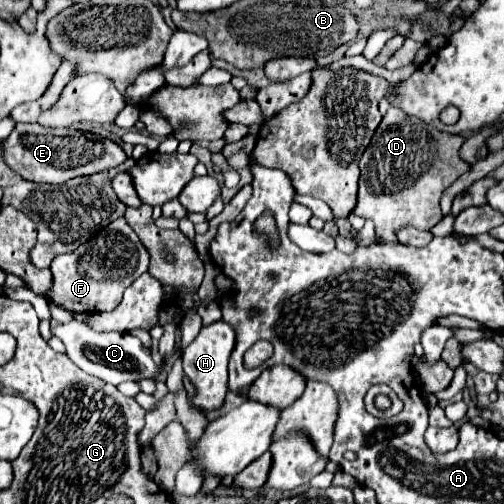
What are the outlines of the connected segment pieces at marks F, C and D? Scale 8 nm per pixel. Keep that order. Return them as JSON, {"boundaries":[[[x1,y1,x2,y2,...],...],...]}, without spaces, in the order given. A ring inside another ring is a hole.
{"boundaries":[[[121,217,111,225,101,229,89,243,79,245,73,253,59,255,51,263,53,287,43,297,49,303,55,303,71,313,99,313,111,311,119,305,123,291,127,285,145,273,149,267,149,253,141,245,137,233,129,227,129,223]],[[79,321,57,325,51,331,65,343,69,359,73,359,85,373,95,375,111,385,119,385,121,381,137,381,141,377,153,379,159,373,159,365,153,363,149,349,143,347,141,341,129,333,97,333]],[[389,107,381,125,377,127,369,147,361,157,359,197,353,215,371,219,375,223,377,241,397,241,395,233,403,227,429,231,443,219,439,199,441,193,465,171,469,165,459,159,463,137,443,133,425,121],[437,163,437,171,435,171]]]}

